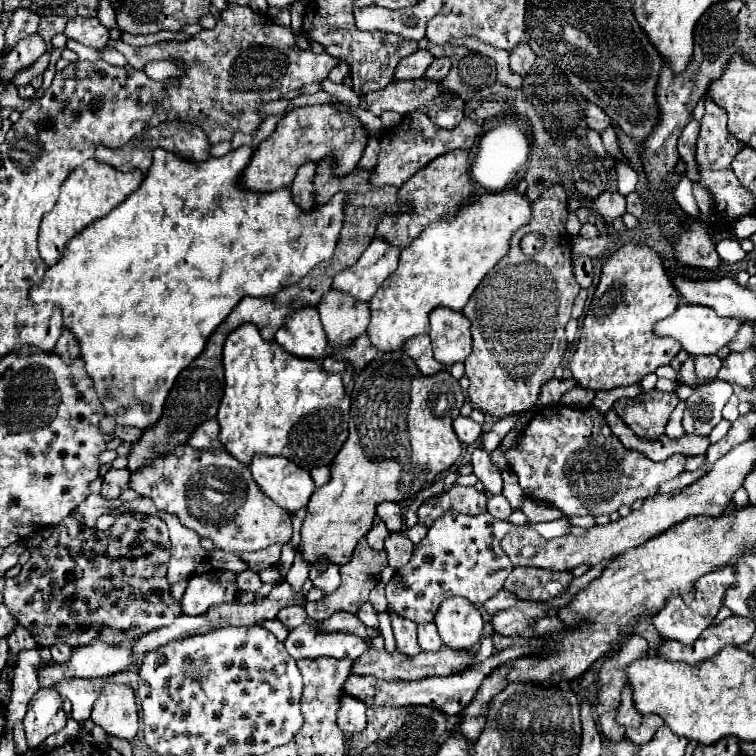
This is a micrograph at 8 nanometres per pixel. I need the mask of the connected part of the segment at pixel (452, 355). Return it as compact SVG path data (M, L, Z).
M436 308L430 314L430 338L434 358L446 366L464 362L472 352L470 320L462 312Z

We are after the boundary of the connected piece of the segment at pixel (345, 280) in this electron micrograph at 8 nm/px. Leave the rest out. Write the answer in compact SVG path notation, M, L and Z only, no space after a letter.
M374 238L354 266L334 276L332 288L352 296L358 302L368 302L380 284L394 274L400 250L388 246L384 240Z

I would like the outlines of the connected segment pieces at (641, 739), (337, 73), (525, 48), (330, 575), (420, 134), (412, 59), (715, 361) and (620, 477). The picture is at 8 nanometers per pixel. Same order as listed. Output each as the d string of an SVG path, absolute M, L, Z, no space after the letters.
M646 714L642 724L638 728L628 728L626 730L626 738L632 740L634 744L646 744L652 740L652 736L656 734L656 730L662 726L662 718L658 714Z
M338 62L338 66L328 74L328 80L330 80L330 82L334 82L334 84L340 84L348 74L350 74L348 64L346 64L346 62Z
M518 44L510 54L510 70L524 78L530 74L534 60L536 60L536 54L532 52L532 48L528 44Z
M316 566L310 567L309 579L313 585L324 592L324 596L332 594L338 586L340 586L340 574L338 574L338 566L328 566L324 572L320 572Z
M422 112L406 114L398 126L388 128L380 134L378 164L374 168L374 176L370 178L370 182L372 182L372 186L392 184L392 186L400 188L410 176L414 176L418 170L422 170L434 158L438 158L446 152L452 152L456 148L470 150L478 142L480 132L482 132L482 128L470 118L464 118L454 130L446 130L446 128L434 126L434 122L430 122L430 118L426 118L426 114L422 114Z
M418 50L406 58L402 58L394 70L394 80L402 78L422 78L426 68L432 64L434 56L428 50Z
M696 356L694 364L696 364L698 382L710 382L710 380L716 380L722 360L718 356Z
M558 404L538 410L528 422L526 430L522 430L522 434L518 436L518 444L506 452L506 460L512 472L518 476L520 488L528 498L552 502L566 516L612 514L622 504L632 506L632 502L636 500L658 494L658 486L662 482L672 480L684 472L684 456L670 456L664 462L652 462L644 454L624 448L620 440L610 432L604 414L592 406L572 408Z

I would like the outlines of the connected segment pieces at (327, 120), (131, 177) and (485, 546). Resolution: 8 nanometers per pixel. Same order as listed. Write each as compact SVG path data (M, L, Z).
M332 104L304 106L290 110L276 126L276 130L254 150L246 170L242 172L242 188L254 192L274 192L288 188L296 176L296 170L304 162L320 162L322 158L334 158L334 174L350 174L356 168L362 150L368 142L364 128L350 114L340 114Z
M94 158L86 160L82 166L78 166L78 170L74 170L74 174L70 174L66 178L66 182L62 184L62 192L60 192L60 198L58 198L54 210L50 214L46 214L40 224L38 250L40 250L40 256L48 262L48 266L54 266L56 262L60 262L66 244L76 234L80 234L86 226L104 218L112 208L122 204L126 200L126 196L130 196L130 192L134 192L142 184L142 178L144 176L138 170L120 172Z
M448 512L430 526L426 538L414 546L412 560L394 572L386 584L388 612L396 612L414 624L428 624L440 608L440 602L450 596L462 596L480 606L502 590L510 574L510 558L502 552L500 540L508 532L506 520L496 520L488 512L478 516L466 516L460 512Z

